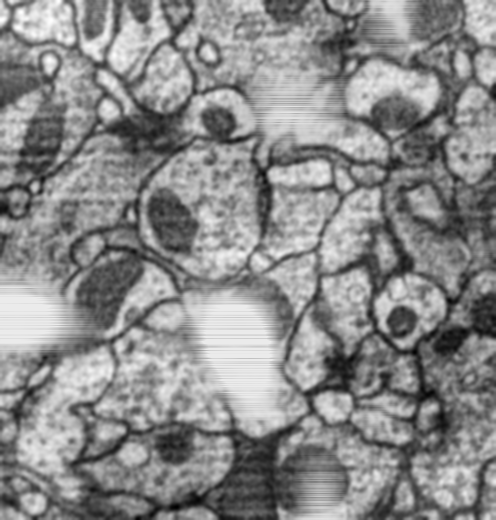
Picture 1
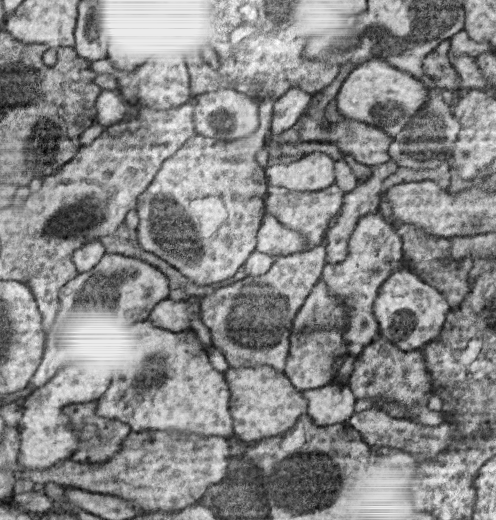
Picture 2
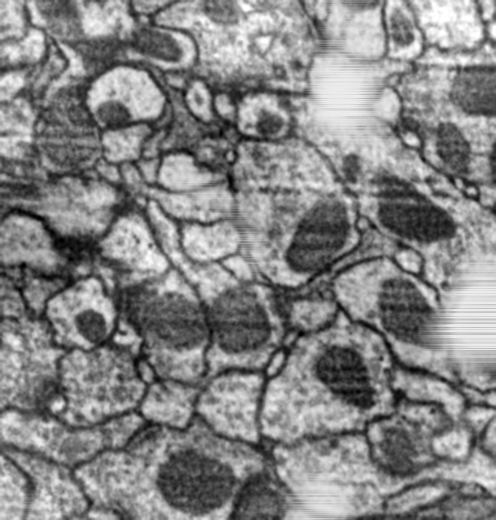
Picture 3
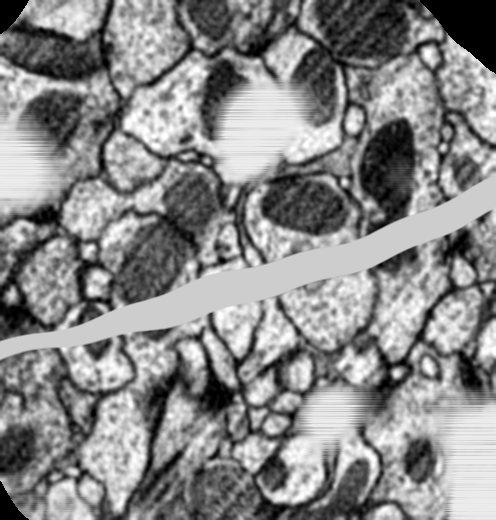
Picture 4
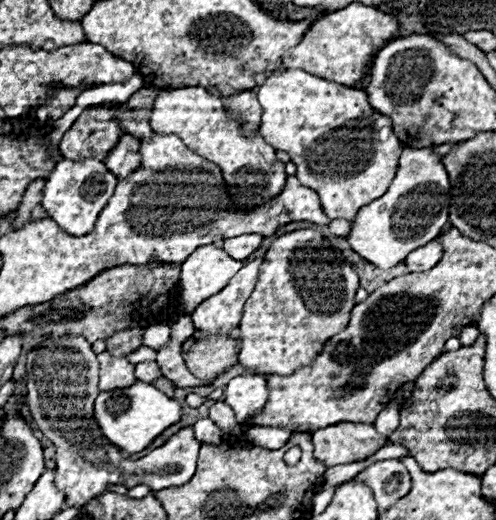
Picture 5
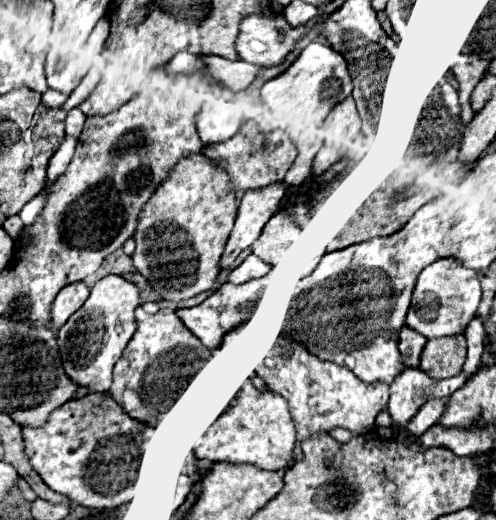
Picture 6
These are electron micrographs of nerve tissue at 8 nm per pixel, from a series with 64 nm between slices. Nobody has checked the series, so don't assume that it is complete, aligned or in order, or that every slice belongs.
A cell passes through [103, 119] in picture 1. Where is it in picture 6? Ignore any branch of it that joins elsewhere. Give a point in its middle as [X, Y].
[76, 121]

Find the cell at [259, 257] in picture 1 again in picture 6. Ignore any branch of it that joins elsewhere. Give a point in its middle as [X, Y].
[253, 268]

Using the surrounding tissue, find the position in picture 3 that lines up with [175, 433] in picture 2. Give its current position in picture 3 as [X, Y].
[320, 433]

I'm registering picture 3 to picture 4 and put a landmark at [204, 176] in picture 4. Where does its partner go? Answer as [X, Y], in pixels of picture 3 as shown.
[272, 338]

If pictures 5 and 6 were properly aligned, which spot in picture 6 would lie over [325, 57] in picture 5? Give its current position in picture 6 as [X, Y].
[237, 487]

